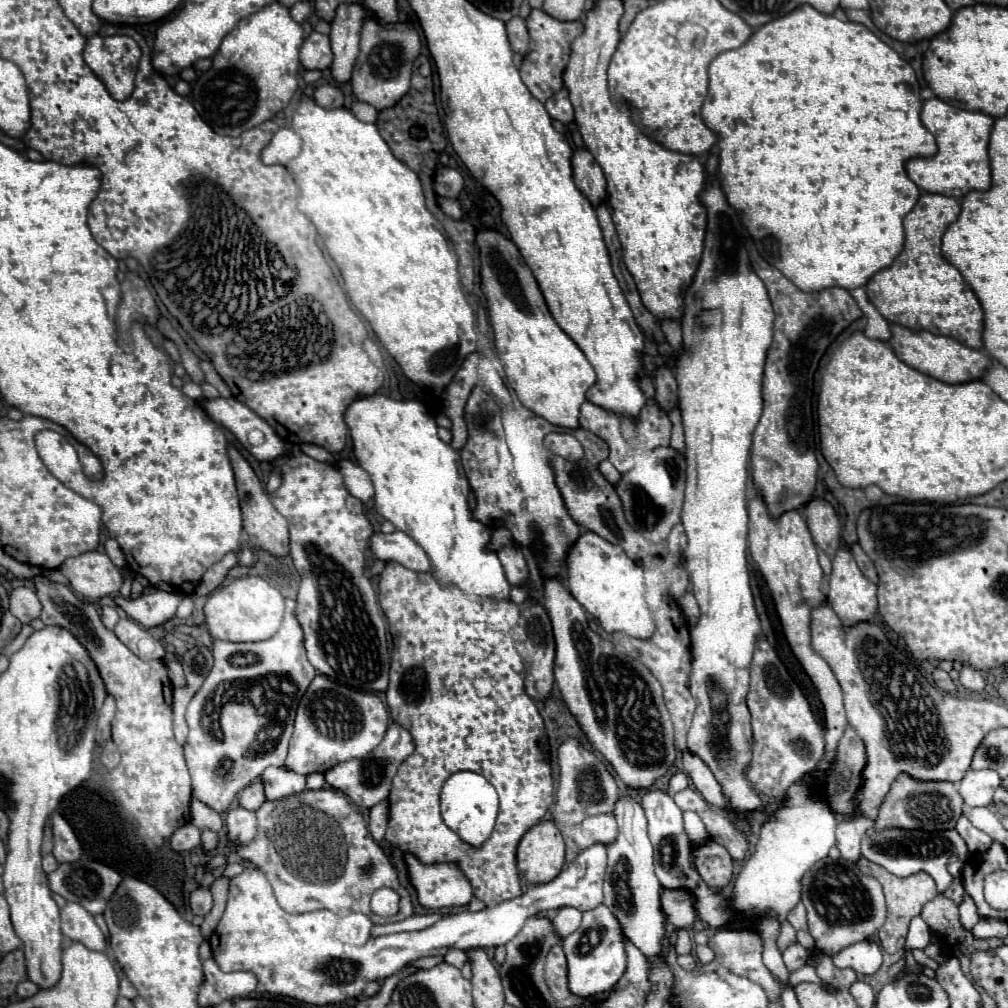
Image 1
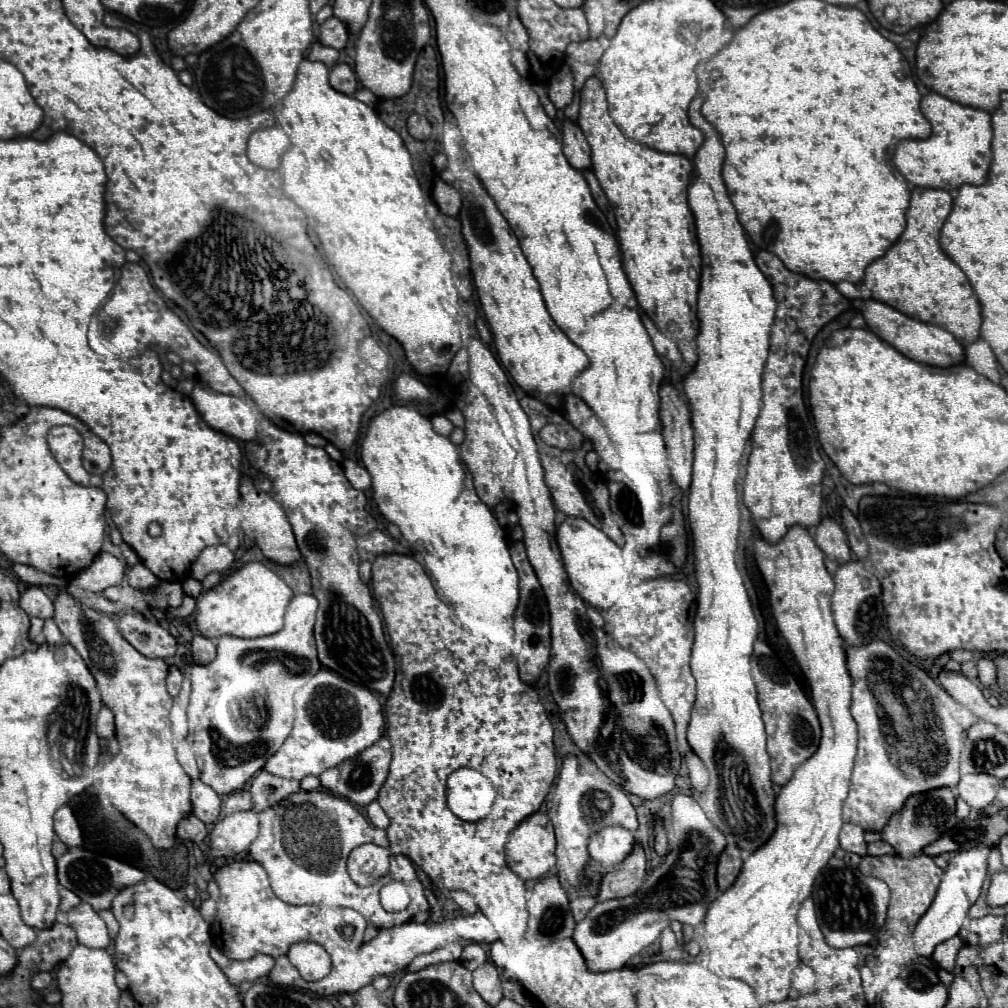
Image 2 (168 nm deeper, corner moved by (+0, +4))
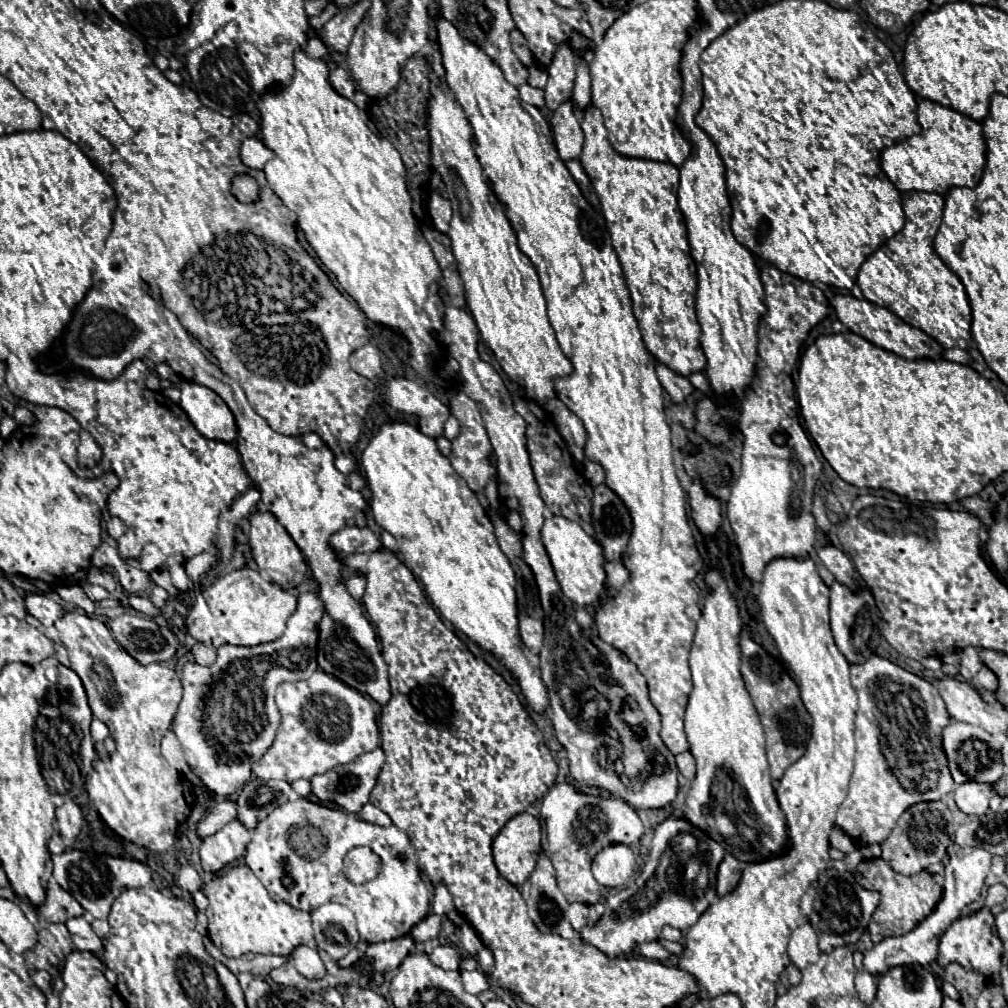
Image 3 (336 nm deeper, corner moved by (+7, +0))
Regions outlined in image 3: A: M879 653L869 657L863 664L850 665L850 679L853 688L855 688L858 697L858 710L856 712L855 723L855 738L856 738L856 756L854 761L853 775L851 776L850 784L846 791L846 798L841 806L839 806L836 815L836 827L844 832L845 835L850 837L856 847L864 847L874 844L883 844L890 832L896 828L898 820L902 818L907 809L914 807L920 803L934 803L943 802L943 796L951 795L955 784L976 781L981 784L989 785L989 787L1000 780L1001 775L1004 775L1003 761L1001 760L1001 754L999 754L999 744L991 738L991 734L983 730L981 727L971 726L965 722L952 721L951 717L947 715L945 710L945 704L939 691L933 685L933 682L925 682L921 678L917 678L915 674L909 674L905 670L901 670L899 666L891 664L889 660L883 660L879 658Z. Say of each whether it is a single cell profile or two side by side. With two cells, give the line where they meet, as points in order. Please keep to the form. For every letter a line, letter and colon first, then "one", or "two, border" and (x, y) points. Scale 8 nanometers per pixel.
A: two, border (952, 722), (940, 732), (940, 739), (948, 772), (955, 783)

